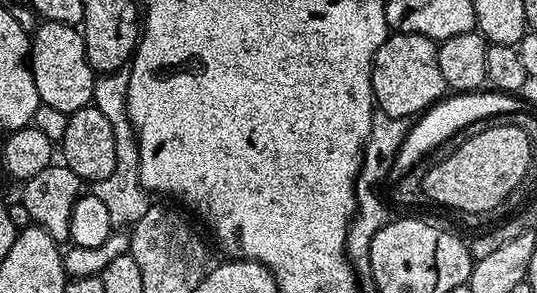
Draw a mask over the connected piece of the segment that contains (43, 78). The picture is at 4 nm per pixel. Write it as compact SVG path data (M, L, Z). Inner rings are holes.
M41 21L30 34L30 65L43 105L70 115L92 102L97 75L88 63L84 35L77 27Z

